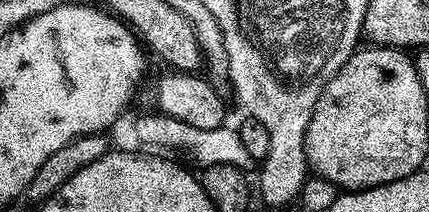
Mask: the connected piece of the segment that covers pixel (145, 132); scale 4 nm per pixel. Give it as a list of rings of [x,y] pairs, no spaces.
[[[126,112],[113,121],[107,134],[110,139],[110,145],[114,149],[129,153],[136,153],[145,147],[161,148],[163,150],[160,151],[163,152],[183,152],[191,161],[198,162],[198,167],[201,168],[214,166],[215,164],[231,164],[235,168],[249,172],[255,166],[253,157],[243,148],[243,140],[239,140],[236,129],[229,124],[211,128],[208,131],[206,129],[193,128],[190,124],[162,112],[155,112],[155,114],[147,117]]]

